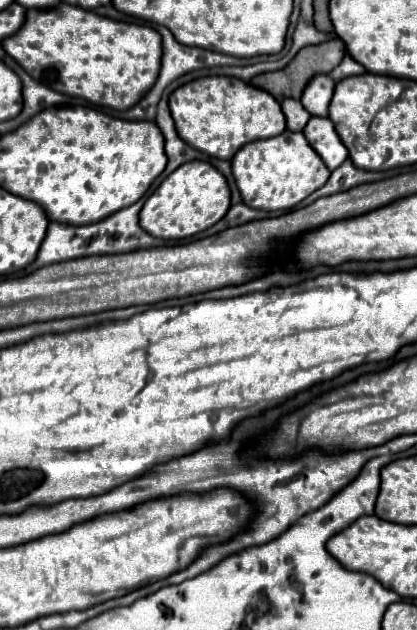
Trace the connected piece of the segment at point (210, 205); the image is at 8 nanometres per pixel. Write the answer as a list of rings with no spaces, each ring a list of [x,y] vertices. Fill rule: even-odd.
[[[187,162],[187,166],[179,166],[179,170],[175,170],[171,178],[165,178],[161,186],[147,198],[139,214],[139,224],[155,238],[181,240],[217,224],[227,214],[229,202],[229,186],[211,164]]]

